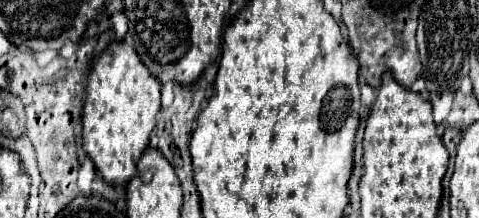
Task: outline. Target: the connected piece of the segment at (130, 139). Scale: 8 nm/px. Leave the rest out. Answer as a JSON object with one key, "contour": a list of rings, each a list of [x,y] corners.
{"contour":[[[111,41],[95,61],[87,77],[87,97],[81,117],[83,149],[107,183],[127,185],[129,179],[135,177],[135,165],[149,145],[149,135],[161,109],[159,89],[161,81],[153,79],[149,69],[141,65],[137,51],[125,41]]]}

